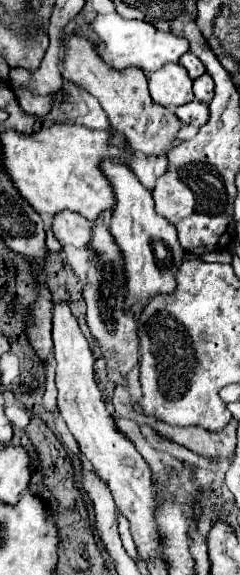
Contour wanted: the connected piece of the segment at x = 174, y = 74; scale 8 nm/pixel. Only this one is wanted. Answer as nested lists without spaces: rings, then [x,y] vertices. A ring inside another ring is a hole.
[[[166,64],[148,78],[150,96],[154,102],[174,110],[194,100],[192,78],[180,64]]]

